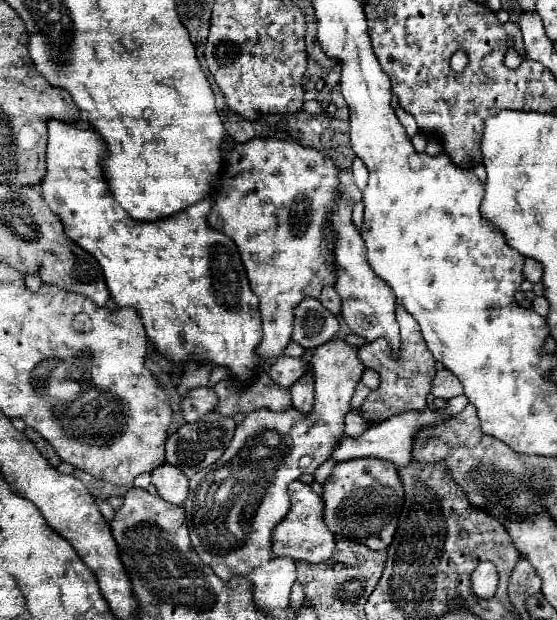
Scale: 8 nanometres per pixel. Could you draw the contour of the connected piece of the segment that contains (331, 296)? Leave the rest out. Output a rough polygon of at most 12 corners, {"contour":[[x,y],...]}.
{"contour":[[334,286],[322,290],[320,302],[334,316],[340,314],[340,296]]}

